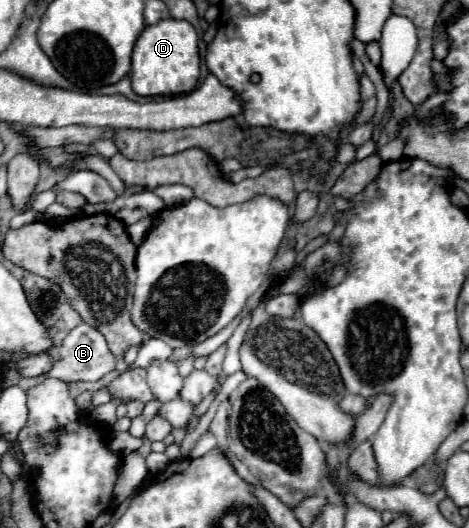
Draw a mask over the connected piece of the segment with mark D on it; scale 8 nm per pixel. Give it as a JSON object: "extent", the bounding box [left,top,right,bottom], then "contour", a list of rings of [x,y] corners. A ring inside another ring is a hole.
{"extent":[132,18,200,96],"contour":[[[166,18],[154,26],[146,26],[138,36],[132,52],[132,90],[140,96],[176,96],[196,88],[200,76],[198,34],[186,20]]]}

